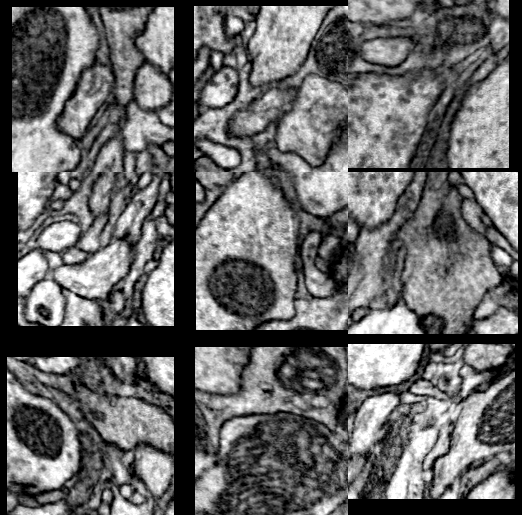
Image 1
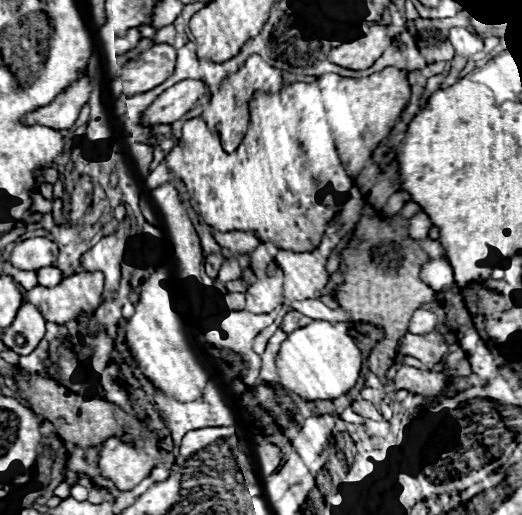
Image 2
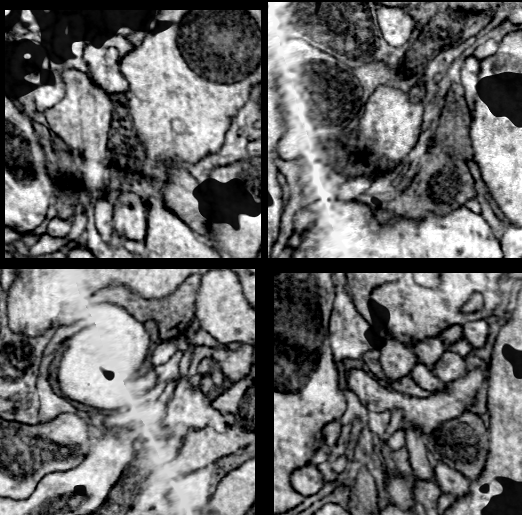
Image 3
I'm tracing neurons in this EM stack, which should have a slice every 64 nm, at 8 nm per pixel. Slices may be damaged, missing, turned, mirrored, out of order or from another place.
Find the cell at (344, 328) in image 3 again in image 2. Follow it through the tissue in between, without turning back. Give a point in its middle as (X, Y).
(60, 116)

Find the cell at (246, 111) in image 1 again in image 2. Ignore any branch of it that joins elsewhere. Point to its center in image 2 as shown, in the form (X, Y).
(176, 101)

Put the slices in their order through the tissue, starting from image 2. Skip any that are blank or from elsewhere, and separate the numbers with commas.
2, 1, 3

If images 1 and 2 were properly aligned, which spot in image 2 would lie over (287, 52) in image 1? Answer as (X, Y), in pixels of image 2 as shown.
(235, 35)

